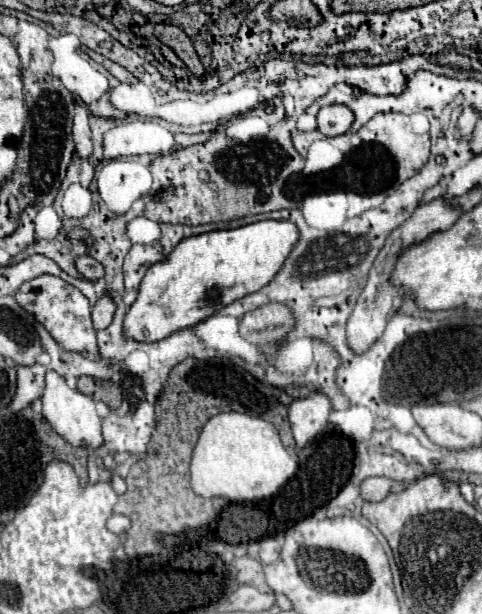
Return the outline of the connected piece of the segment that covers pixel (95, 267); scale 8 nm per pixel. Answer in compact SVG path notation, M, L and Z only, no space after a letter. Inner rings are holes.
M80 256L76 260L76 270L86 280L100 280L104 276L104 266L100 262L96 262L92 256Z

